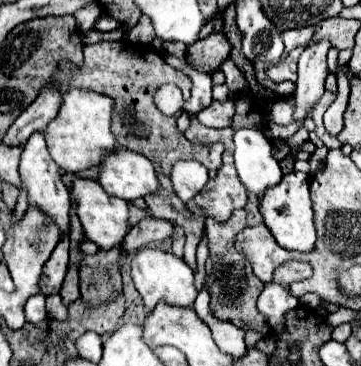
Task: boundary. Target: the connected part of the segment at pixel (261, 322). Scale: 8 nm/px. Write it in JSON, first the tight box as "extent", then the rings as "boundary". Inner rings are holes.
{"extent":[205,209,271,335],"boundary":[[[241,209],[241,213],[231,213],[231,217],[225,223],[217,223],[215,219],[207,219],[207,239],[209,239],[209,257],[205,261],[205,285],[209,289],[211,295],[211,303],[209,309],[213,313],[215,319],[219,321],[229,321],[235,327],[243,329],[243,331],[261,331],[261,335],[269,335],[271,333],[271,325],[269,321],[257,311],[257,297],[263,291],[265,283],[261,283],[255,275],[253,269],[249,267],[249,261],[245,259],[245,255],[237,253],[233,247],[233,239],[239,231],[243,231],[247,225],[247,213],[245,209]]]}

